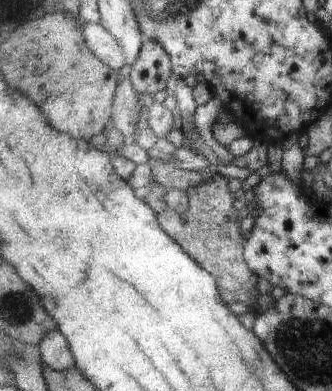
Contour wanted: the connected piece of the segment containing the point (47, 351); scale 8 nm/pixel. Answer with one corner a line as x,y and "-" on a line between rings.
60,329
49,332
40,342
40,354
43,365
50,365
59,371
72,370
77,366
70,341

